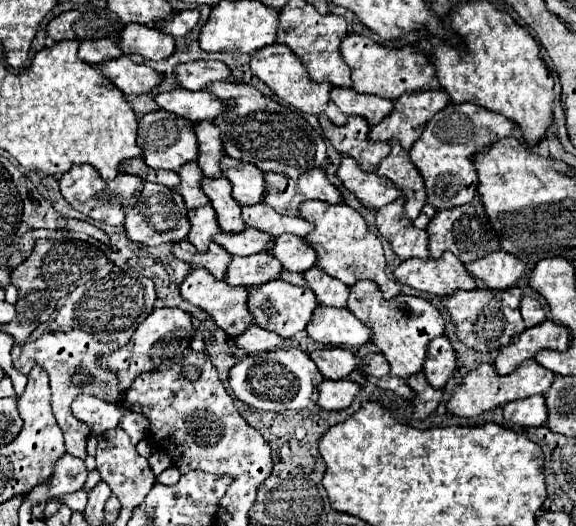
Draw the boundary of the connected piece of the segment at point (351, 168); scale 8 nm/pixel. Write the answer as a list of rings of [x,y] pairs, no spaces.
[[[343,157],[337,177],[367,209],[381,209],[401,195],[391,181],[385,181],[375,173],[363,173],[351,157]]]

